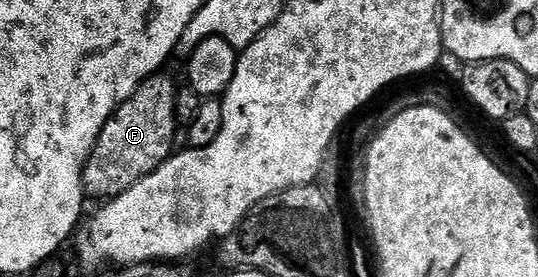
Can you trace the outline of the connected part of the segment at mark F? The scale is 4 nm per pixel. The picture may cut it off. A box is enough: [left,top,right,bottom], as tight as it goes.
[83,72,177,200]

